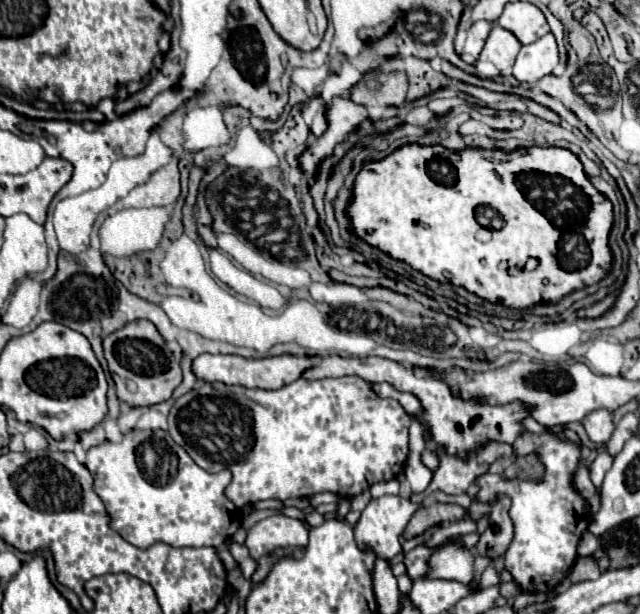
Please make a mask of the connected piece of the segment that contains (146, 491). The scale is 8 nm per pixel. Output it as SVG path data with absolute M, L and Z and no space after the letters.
M164 430L154 432L154 440L140 442L134 434L126 434L118 444L98 444L86 452L84 464L94 474L94 488L104 500L110 528L138 548L154 542L218 548L240 528L240 510L224 496L232 474L206 472Z

